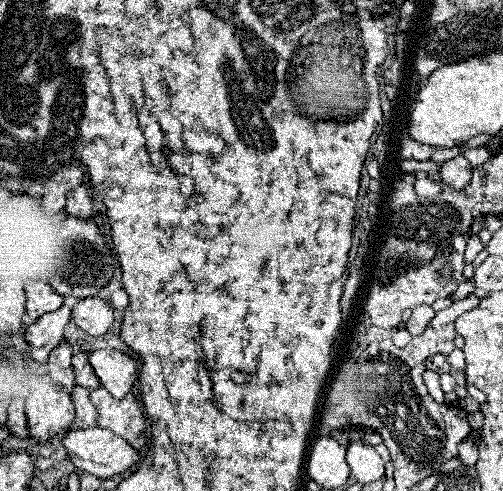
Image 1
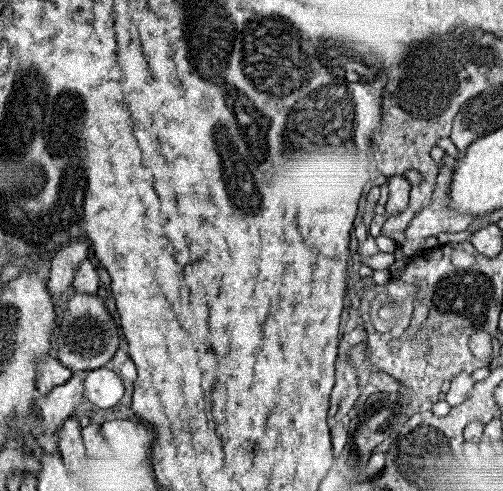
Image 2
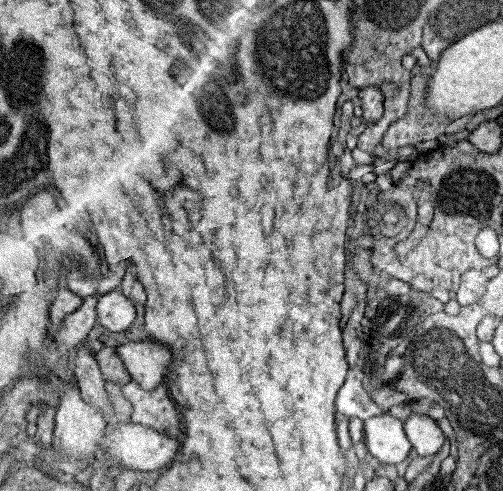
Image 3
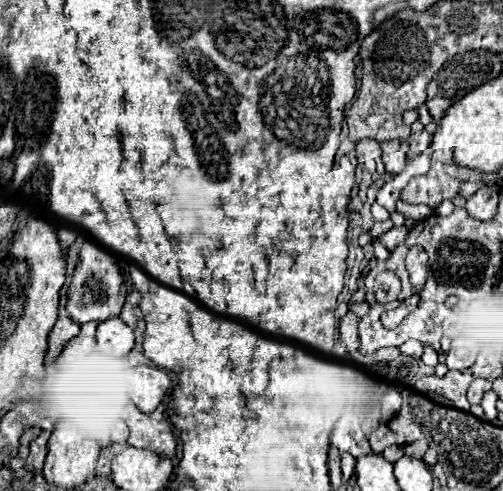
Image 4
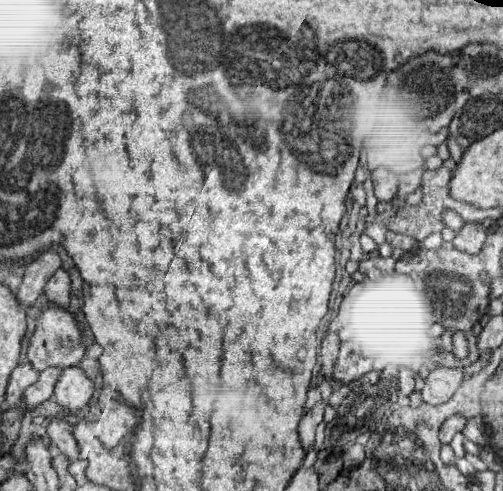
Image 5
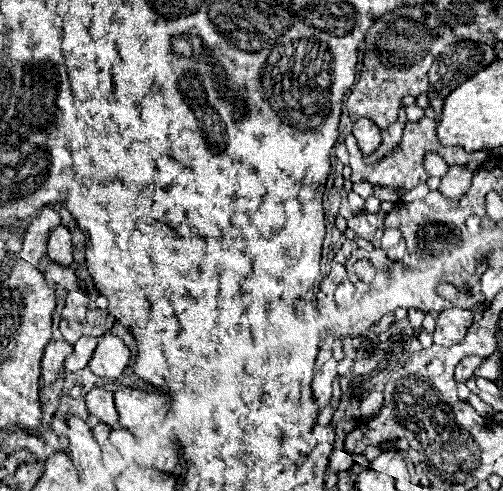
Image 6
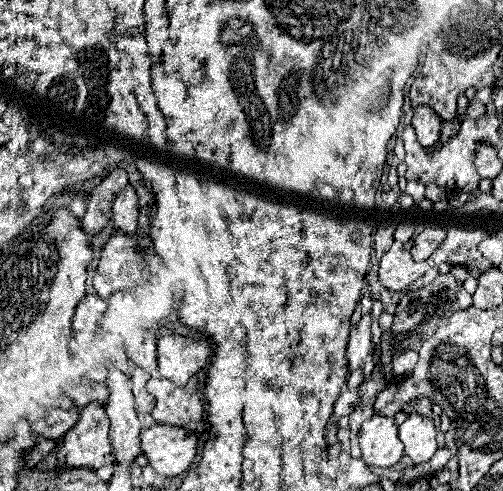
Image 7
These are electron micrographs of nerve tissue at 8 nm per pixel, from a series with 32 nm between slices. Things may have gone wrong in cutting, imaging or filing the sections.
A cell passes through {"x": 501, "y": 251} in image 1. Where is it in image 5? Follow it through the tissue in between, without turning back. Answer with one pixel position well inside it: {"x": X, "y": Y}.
{"x": 493, "y": 336}

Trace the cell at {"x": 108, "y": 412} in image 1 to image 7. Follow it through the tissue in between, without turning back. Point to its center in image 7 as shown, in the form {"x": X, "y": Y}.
{"x": 174, "y": 406}

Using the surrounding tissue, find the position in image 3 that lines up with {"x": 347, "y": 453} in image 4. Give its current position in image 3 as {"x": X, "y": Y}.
{"x": 353, "y": 417}

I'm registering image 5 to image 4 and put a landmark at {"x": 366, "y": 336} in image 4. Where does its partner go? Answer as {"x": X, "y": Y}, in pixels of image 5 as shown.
{"x": 346, "y": 359}

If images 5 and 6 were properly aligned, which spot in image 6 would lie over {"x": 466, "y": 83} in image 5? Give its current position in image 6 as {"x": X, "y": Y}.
{"x": 440, "y": 31}

